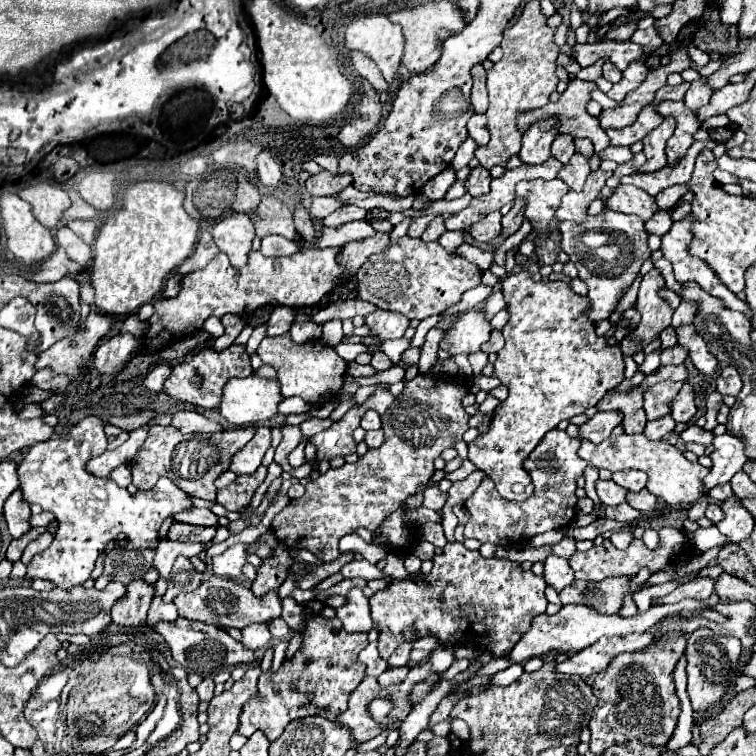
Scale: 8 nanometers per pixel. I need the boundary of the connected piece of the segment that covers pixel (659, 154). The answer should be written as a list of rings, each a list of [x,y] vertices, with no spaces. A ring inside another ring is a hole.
[[[664,119],[652,133],[648,133],[648,137],[642,139],[646,163],[640,167],[638,173],[654,173],[664,167],[664,147],[674,131],[674,125],[676,123],[672,123],[672,119]]]

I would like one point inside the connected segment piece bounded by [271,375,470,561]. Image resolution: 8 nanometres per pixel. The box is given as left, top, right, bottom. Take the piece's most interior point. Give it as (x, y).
(428, 417)

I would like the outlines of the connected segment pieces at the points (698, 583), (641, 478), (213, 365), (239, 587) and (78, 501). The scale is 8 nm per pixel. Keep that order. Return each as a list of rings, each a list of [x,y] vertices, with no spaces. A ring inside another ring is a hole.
[[[696,579],[680,585],[666,597],[654,597],[652,603],[660,605],[660,603],[678,603],[682,599],[706,599],[710,597],[712,589],[714,589],[714,579]]]
[[[618,471],[618,473],[614,473],[612,475],[612,481],[614,483],[618,483],[620,487],[624,487],[624,489],[628,489],[628,487],[640,487],[640,489],[644,489],[646,487],[646,479],[648,479],[648,475],[644,473],[644,471]]]
[[[230,345],[224,351],[202,349],[198,355],[194,355],[184,363],[178,363],[172,369],[172,375],[168,377],[166,383],[166,393],[178,401],[186,401],[204,409],[216,409],[220,405],[224,385],[234,377],[248,377],[248,375],[252,375],[252,367],[244,345]]]
[[[210,577],[196,591],[178,595],[174,599],[174,605],[178,607],[180,617],[188,617],[192,621],[202,621],[216,627],[236,627],[236,629],[242,629],[248,623],[268,623],[270,619],[282,615],[282,605],[278,595],[256,597],[246,585],[220,577]]]
[[[86,417],[78,421],[64,437],[50,439],[52,443],[44,441],[30,447],[18,465],[22,499],[26,503],[38,503],[44,511],[54,513],[60,523],[52,545],[40,555],[34,555],[28,563],[30,579],[46,579],[56,587],[70,591],[90,577],[98,555],[120,533],[124,533],[129,545],[136,549],[154,549],[158,545],[158,529],[162,521],[172,519],[180,511],[192,509],[192,499],[168,477],[160,477],[152,491],[138,491],[136,495],[130,495],[110,477],[100,479],[88,473],[86,463],[106,451],[108,437],[104,427],[104,419]],[[92,479],[96,487],[92,485]]]

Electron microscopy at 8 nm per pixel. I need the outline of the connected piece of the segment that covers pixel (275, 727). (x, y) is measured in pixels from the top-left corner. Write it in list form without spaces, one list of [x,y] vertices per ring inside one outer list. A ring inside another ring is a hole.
[[[312,615],[308,621],[308,631],[304,631],[304,643],[296,655],[284,661],[278,673],[260,675],[258,695],[244,705],[238,733],[250,737],[252,733],[262,731],[268,741],[274,741],[282,735],[290,721],[302,719],[306,715],[322,715],[330,721],[336,721],[338,715],[346,711],[350,693],[364,679],[364,665],[358,661],[358,653],[366,645],[366,633],[346,633],[340,619]],[[292,671],[296,671],[296,689]]]

